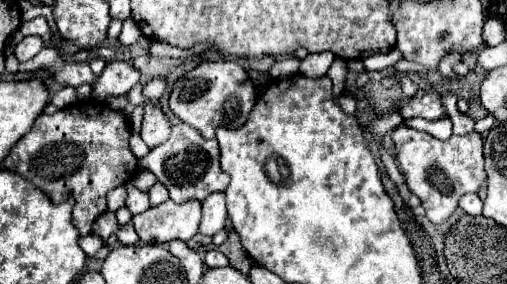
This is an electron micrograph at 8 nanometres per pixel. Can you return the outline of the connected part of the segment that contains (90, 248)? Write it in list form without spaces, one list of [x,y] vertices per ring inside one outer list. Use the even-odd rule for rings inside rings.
[[[90,234],[90,236],[86,236],[86,238],[84,238],[84,242],[80,242],[80,246],[82,246],[82,250],[84,250],[88,256],[94,256],[94,254],[100,250],[102,242],[100,242],[100,238],[98,238],[98,236]]]

